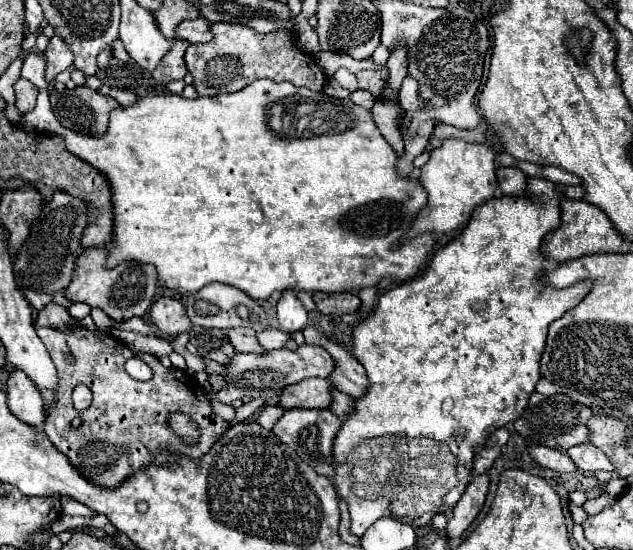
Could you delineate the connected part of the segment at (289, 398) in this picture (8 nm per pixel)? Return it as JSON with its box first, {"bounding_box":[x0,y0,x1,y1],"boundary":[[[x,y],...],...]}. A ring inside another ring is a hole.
{"bounding_box":[279,379,331,409],"boundary":[[[303,379],[301,383],[295,383],[291,387],[285,387],[285,391],[279,395],[279,407],[281,409],[293,409],[293,407],[305,407],[305,409],[323,409],[331,403],[331,383],[327,379]]]}

